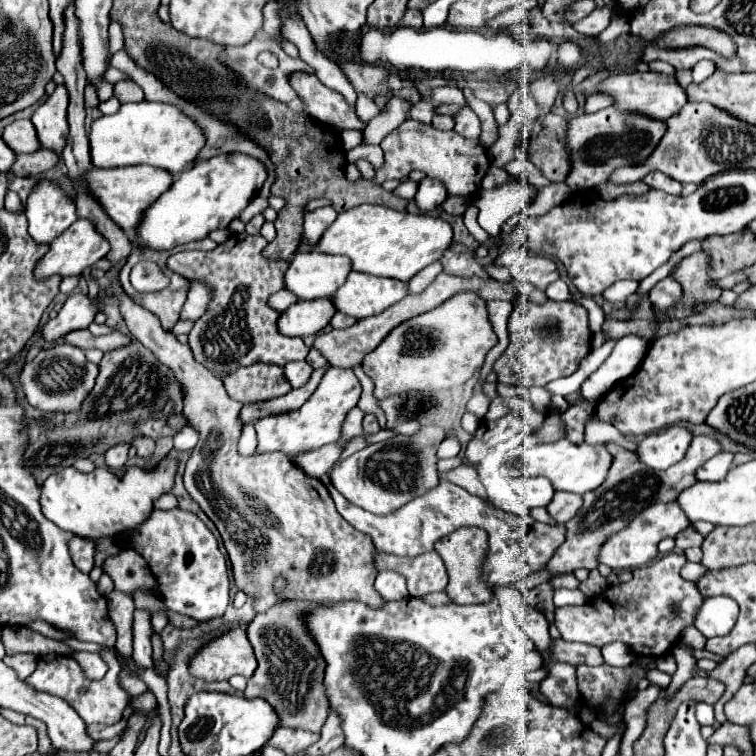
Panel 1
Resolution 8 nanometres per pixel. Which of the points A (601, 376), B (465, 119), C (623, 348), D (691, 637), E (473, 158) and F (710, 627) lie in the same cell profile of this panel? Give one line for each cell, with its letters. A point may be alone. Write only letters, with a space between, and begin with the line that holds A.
A C
B
D
E
F

